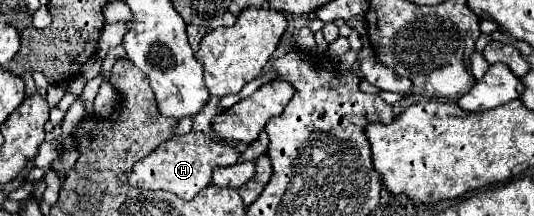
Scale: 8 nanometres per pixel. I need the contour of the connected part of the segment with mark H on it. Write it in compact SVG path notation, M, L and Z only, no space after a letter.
M191 131L183 137L173 137L161 143L143 161L137 161L129 175L129 183L139 189L161 189L175 193L181 199L193 199L201 189L205 189L211 183L211 173L215 167L235 165L237 159L239 159L239 151L235 147L223 141L215 141L207 133Z

